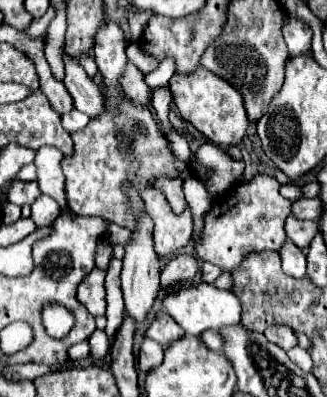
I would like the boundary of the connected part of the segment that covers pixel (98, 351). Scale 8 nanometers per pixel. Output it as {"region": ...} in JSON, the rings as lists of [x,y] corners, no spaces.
{"region":[[[96,330],[96,332],[88,338],[88,342],[90,342],[90,348],[92,348],[90,352],[92,352],[94,358],[96,358],[94,366],[98,366],[98,368],[106,368],[104,356],[106,356],[106,350],[108,350],[108,338],[106,338],[104,330]]]}

